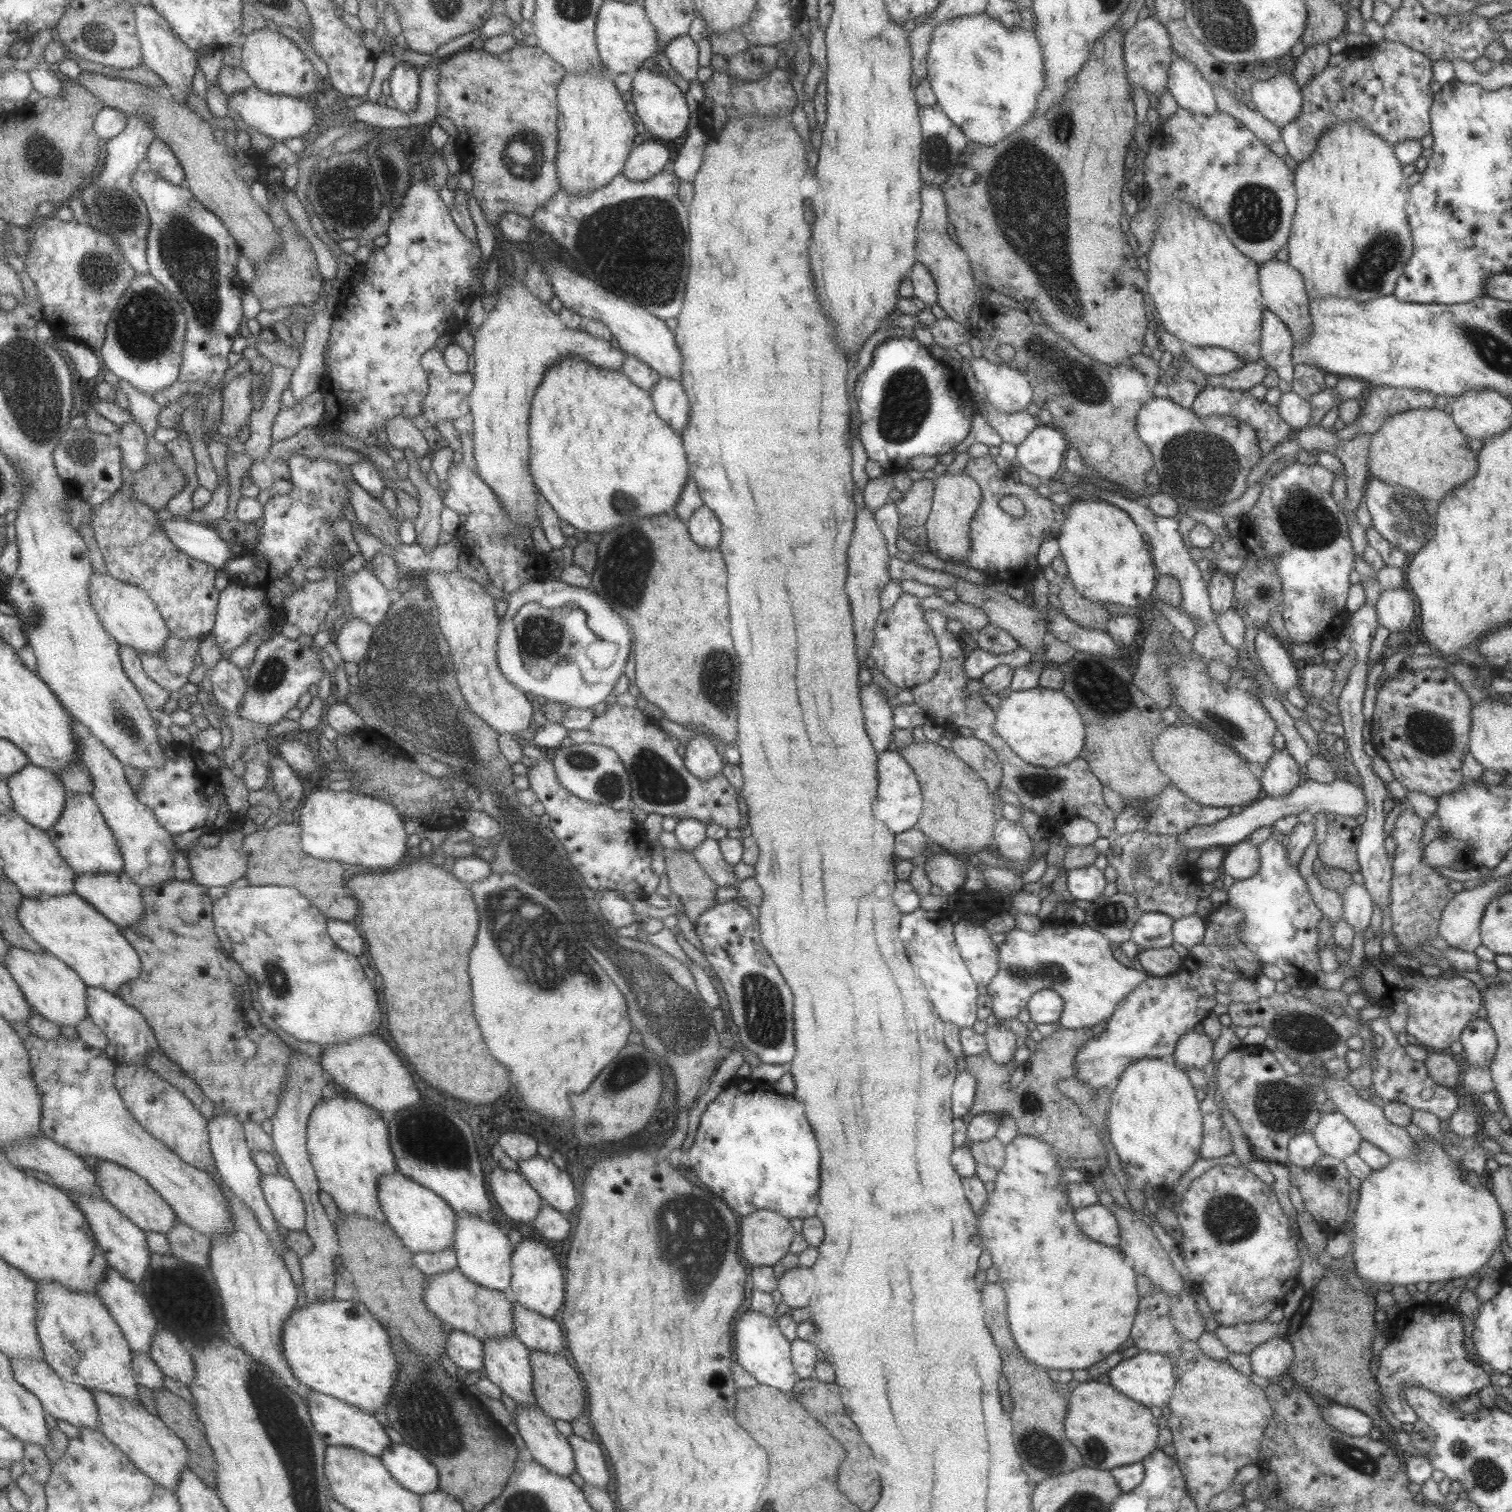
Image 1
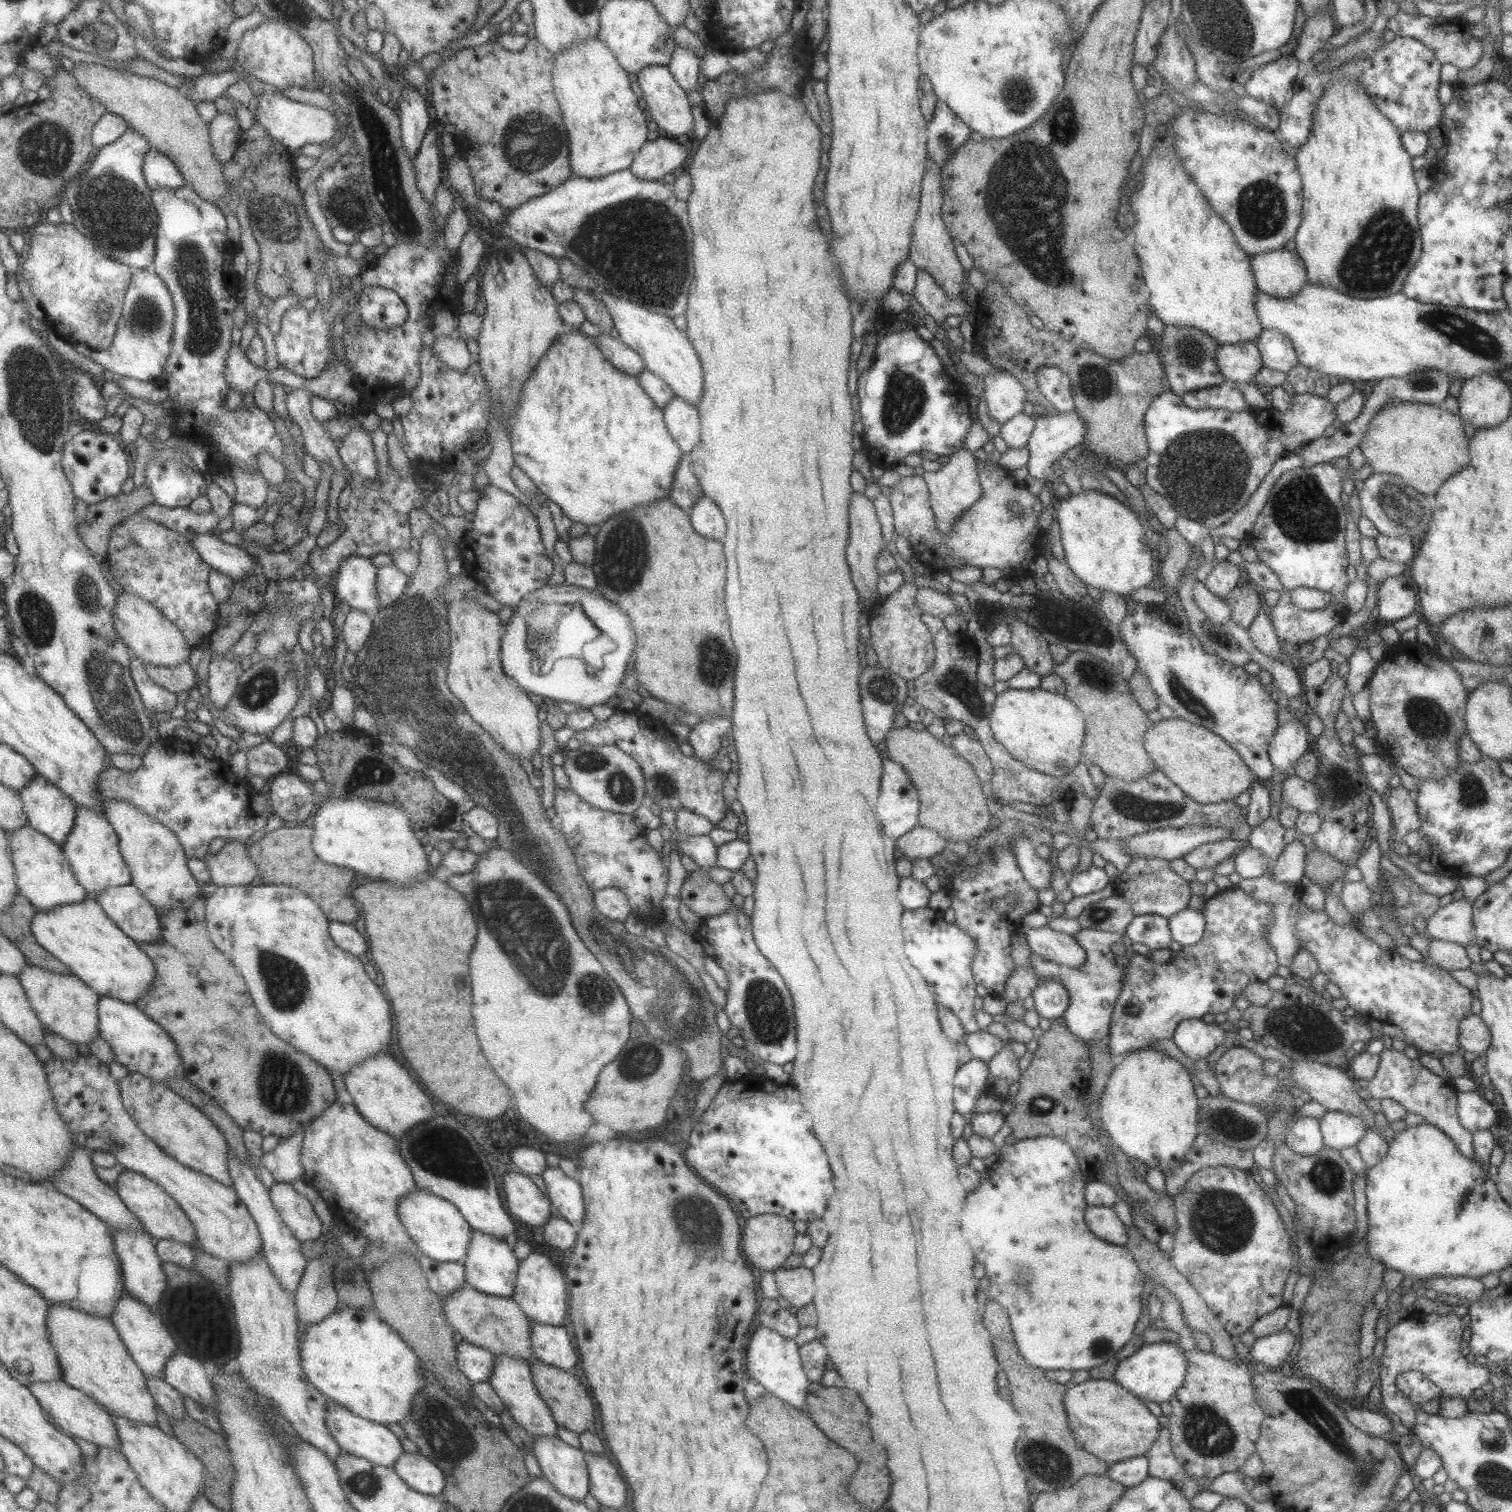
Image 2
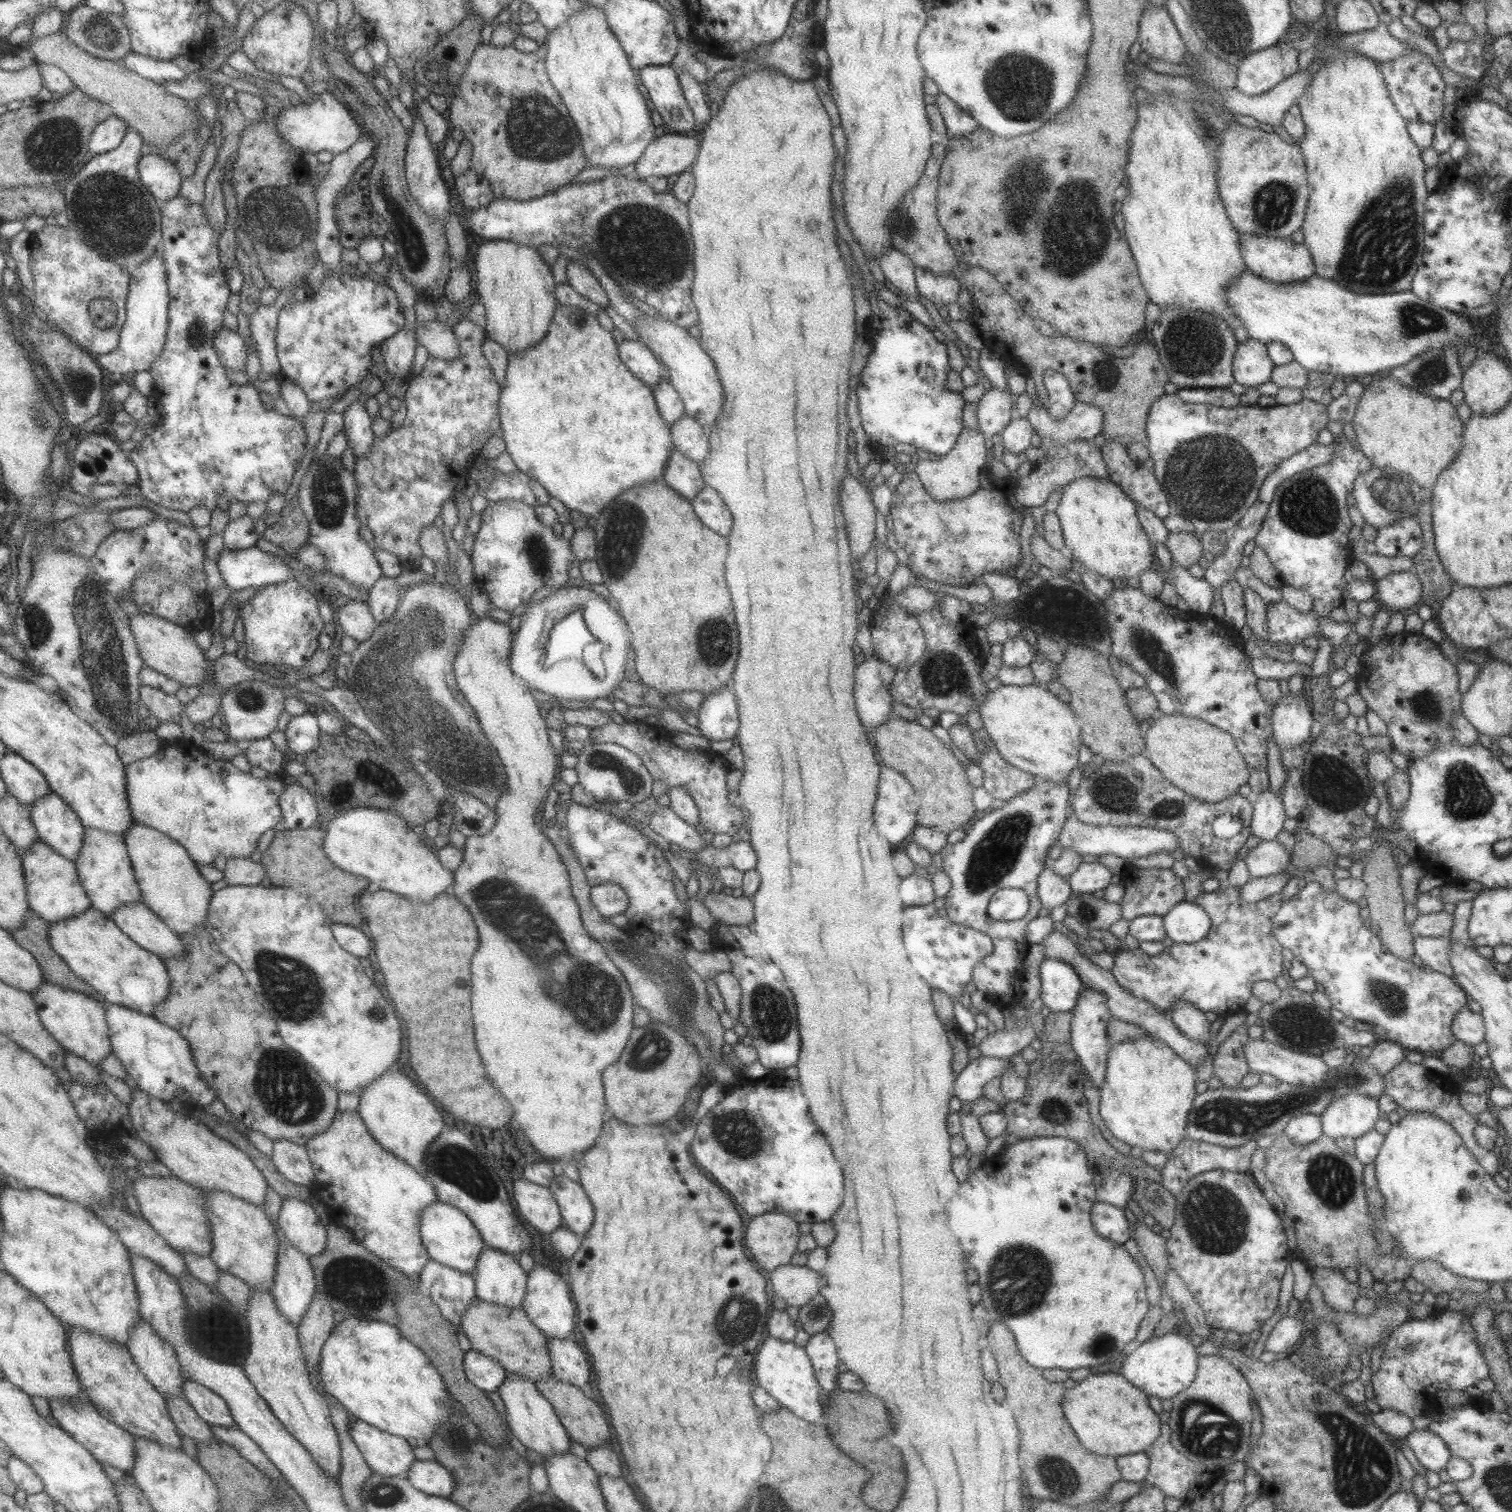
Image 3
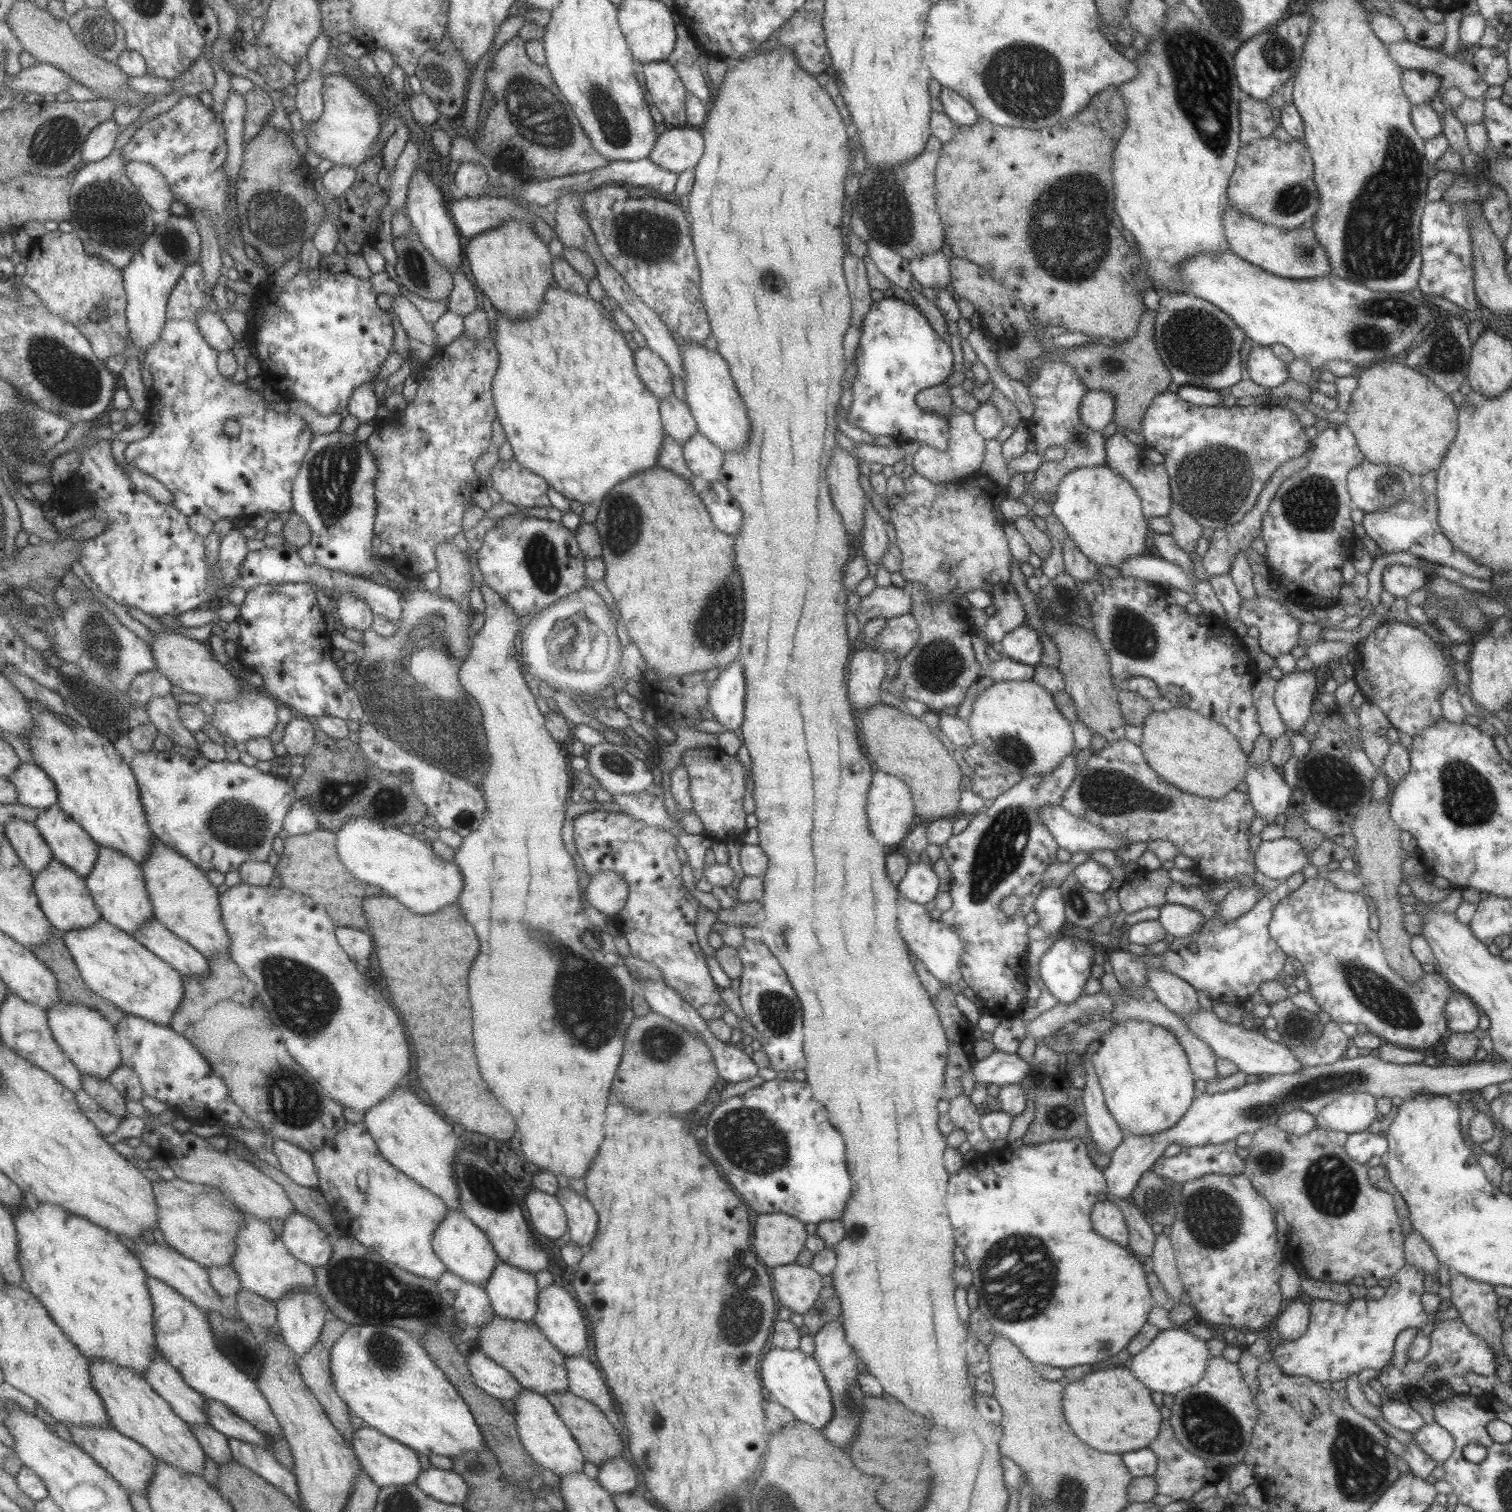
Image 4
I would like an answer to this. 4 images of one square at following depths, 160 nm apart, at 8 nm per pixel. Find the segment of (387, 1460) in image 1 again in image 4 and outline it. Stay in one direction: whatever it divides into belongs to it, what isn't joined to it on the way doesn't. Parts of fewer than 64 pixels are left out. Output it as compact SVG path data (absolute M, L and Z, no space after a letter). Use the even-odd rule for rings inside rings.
M430 1465L427 1469L420 1468L419 1476L414 1484L419 1491L445 1504L460 1505L467 1496L467 1483L451 1470L442 1470Z

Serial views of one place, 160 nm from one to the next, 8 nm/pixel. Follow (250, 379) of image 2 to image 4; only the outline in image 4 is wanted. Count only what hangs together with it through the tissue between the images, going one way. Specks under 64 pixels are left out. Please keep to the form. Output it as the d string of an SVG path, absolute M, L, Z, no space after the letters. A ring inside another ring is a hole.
M205 311L199 314L198 327L201 329L206 343L218 353L231 350L236 342L233 334L231 334L229 328L223 323L217 312Z

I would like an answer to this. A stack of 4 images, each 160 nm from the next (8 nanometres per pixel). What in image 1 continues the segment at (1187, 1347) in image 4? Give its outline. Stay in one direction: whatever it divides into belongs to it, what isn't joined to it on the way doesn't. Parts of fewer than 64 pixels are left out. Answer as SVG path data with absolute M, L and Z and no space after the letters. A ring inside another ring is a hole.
M1139 1351L1137 1356L1121 1360L1117 1366L1109 1370L1107 1378L1104 1380L1113 1386L1117 1392L1123 1394L1139 1404L1143 1404L1147 1409L1162 1409L1167 1406L1167 1402L1175 1387L1175 1377L1173 1377L1173 1364L1165 1356L1157 1353Z

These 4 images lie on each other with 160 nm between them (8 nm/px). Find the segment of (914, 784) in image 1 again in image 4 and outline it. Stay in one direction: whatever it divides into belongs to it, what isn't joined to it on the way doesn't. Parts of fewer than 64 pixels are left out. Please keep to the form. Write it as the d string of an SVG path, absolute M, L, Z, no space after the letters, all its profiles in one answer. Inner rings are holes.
M874 770L866 802L871 834L887 846L900 843L916 822L913 801L909 787L899 777Z

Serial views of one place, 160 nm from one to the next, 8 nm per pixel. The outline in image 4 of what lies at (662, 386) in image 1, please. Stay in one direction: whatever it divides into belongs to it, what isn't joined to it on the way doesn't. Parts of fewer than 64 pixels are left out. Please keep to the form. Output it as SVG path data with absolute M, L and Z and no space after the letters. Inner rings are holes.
M695 431L681 449L685 465L695 477L705 482L719 480L717 475L723 454L708 438Z

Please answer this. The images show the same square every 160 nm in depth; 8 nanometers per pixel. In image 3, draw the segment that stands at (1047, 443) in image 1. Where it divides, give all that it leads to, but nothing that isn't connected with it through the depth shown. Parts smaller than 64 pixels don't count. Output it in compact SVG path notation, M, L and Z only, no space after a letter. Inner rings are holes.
M1035 402L1026 420L1040 440L1050 440L1055 445L1063 445L1066 440L1092 441L1103 428L1101 409L1089 403L1075 402L1063 420L1055 420Z

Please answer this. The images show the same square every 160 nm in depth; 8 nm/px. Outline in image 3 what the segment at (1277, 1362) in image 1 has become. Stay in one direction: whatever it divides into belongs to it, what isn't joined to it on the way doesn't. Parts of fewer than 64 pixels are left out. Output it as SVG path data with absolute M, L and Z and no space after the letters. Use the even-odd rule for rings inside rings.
M1283 1315L1272 1328L1263 1345L1263 1351L1271 1352L1277 1357L1285 1357L1299 1344L1303 1332L1300 1315L1292 1317Z

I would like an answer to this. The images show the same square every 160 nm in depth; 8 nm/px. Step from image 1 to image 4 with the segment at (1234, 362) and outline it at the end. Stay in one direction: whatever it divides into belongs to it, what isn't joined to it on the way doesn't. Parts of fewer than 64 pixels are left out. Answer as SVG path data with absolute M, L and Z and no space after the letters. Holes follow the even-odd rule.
M1254 344L1245 360L1252 384L1271 389L1289 380L1286 363L1281 362L1268 346Z

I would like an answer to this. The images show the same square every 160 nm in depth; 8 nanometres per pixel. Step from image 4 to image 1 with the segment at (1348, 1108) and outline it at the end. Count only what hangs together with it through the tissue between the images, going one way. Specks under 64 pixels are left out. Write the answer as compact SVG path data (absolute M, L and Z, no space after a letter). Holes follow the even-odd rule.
M1336 1110L1320 1115L1312 1135L1322 1155L1341 1161L1356 1153L1362 1141L1355 1126Z

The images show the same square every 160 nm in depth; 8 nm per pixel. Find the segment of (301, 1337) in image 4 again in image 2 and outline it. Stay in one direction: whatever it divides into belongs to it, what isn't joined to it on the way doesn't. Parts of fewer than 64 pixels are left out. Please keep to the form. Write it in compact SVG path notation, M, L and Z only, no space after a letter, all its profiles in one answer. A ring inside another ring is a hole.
M232 1152L227 1154L229 1159L229 1173L233 1183L231 1188L237 1192L243 1204L250 1211L251 1218L255 1221L258 1233L261 1239L261 1253L265 1257L271 1272L281 1283L281 1286L288 1290L292 1296L296 1291L301 1273L305 1268L307 1259L301 1254L300 1242L293 1236L293 1233L285 1226L285 1223L279 1218L275 1207L270 1201L268 1190L257 1178L254 1170L247 1163L244 1163Z

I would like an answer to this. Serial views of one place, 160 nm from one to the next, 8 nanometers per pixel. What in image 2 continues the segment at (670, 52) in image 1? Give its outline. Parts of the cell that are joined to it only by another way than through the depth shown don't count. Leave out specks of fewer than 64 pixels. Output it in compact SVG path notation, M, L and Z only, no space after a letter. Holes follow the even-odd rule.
M676 46L671 53L667 68L676 80L676 83L684 91L699 91L701 85L696 80L697 73L699 72L698 68L700 68L700 58L693 52Z

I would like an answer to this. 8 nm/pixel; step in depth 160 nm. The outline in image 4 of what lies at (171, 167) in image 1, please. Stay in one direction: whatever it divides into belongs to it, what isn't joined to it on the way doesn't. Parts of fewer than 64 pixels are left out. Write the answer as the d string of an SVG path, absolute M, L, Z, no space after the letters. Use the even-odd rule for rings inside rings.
M129 161L127 176L131 184L139 190L139 194L156 210L168 213L174 202L174 193L169 188L165 175L151 163L145 161Z

